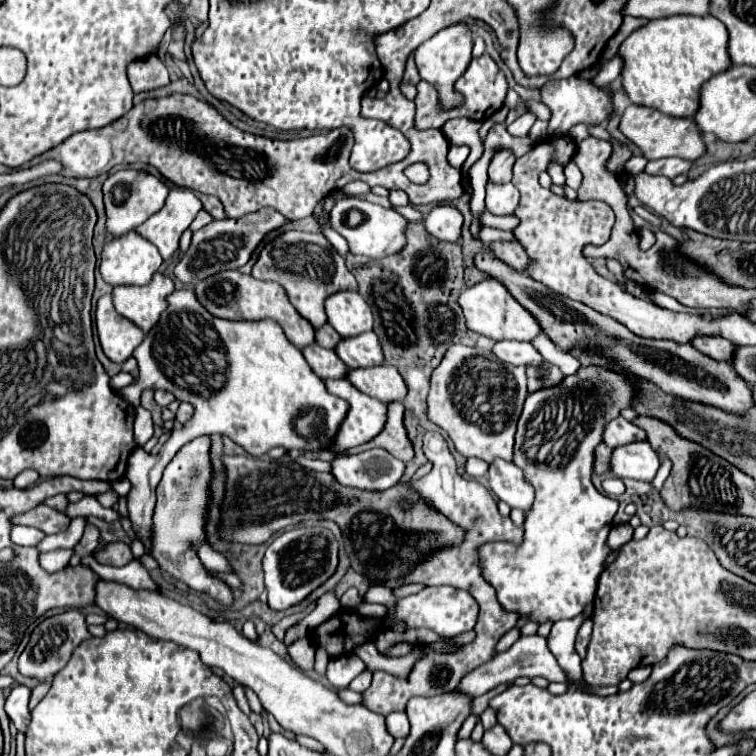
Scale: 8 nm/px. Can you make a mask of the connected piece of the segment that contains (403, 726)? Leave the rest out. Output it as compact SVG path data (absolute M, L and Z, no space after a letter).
M404 713L386 715L386 727L392 737L406 737L408 735L408 721L404 719Z

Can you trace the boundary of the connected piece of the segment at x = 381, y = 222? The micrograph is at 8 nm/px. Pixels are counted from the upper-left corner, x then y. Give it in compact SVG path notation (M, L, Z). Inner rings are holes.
M344 199L338 201L334 205L334 209L330 211L330 227L334 231L338 231L342 237L348 239L350 245L350 253L354 255L364 255L370 259L380 259L380 257L390 257L392 253L400 253L400 249L404 249L404 245L408 243L406 239L406 229L408 229L408 219L404 219L398 211L394 209L384 209L380 205L362 201L362 199ZM350 211L358 211L358 221L348 225L348 217Z

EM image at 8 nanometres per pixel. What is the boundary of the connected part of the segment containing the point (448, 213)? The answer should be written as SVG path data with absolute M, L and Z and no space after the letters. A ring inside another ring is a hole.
M436 205L424 225L440 241L460 241L462 237L462 213L452 205Z

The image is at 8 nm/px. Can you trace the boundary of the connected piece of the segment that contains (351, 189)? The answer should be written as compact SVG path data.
M353 181L352 183L348 183L342 189L348 195L361 195L370 193L370 187L368 184L362 181Z

